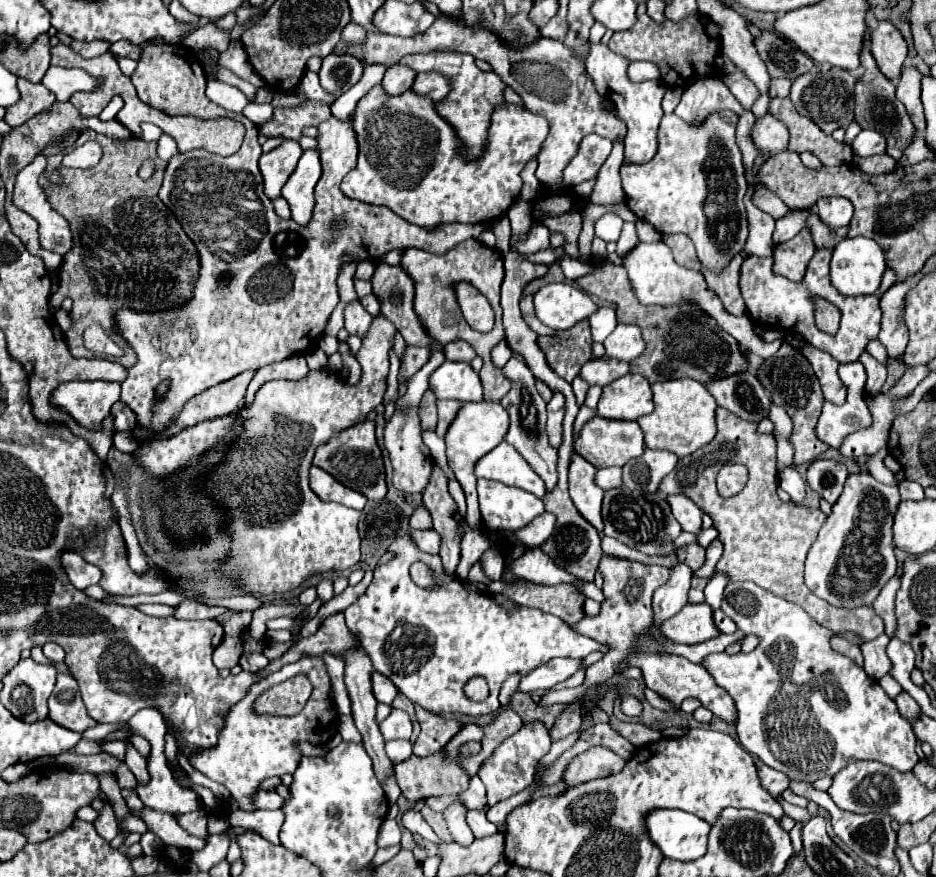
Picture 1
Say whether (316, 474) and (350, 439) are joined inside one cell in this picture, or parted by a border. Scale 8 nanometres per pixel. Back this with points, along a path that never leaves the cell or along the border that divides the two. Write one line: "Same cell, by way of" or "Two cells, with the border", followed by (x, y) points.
Two cells, with the border (313, 466), (321, 467), (324, 471), (330, 472), (330, 475), (333, 475), (334, 479), (337, 479), (342, 485), (356, 491)

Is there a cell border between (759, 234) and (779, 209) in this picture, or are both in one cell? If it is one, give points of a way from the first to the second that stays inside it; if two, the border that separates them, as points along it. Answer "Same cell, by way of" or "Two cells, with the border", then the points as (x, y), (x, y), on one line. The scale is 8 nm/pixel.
Two cells, with the border (753, 190), (751, 200), (754, 202), (754, 205), (762, 209), (762, 211), (769, 213), (776, 220)

